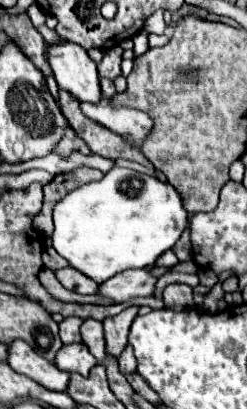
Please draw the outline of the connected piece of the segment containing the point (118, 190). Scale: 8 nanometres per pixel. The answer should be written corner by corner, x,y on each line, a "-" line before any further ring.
112,167
100,181
86,183
58,201
58,205
54,207
52,245
58,255
68,259
70,267
78,269
96,283
104,283
120,271
152,267
162,253
174,247
174,243
184,233
186,225
188,211
184,209
184,199
168,181
160,181
150,175
140,175
132,169

